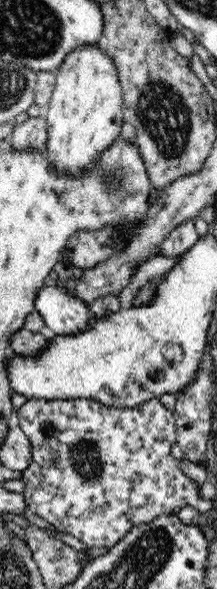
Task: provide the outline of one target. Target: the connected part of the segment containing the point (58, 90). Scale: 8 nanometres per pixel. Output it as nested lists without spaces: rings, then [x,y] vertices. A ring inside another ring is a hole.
[[[98,46],[80,47],[79,50],[69,54],[55,71],[56,83],[52,98],[47,109],[44,110],[46,119],[44,153],[46,161],[49,162],[49,170],[57,174],[57,178],[83,178],[87,170],[92,170],[99,163],[100,155],[121,136],[119,133],[124,122],[123,94],[117,77],[117,68],[109,57]]]

